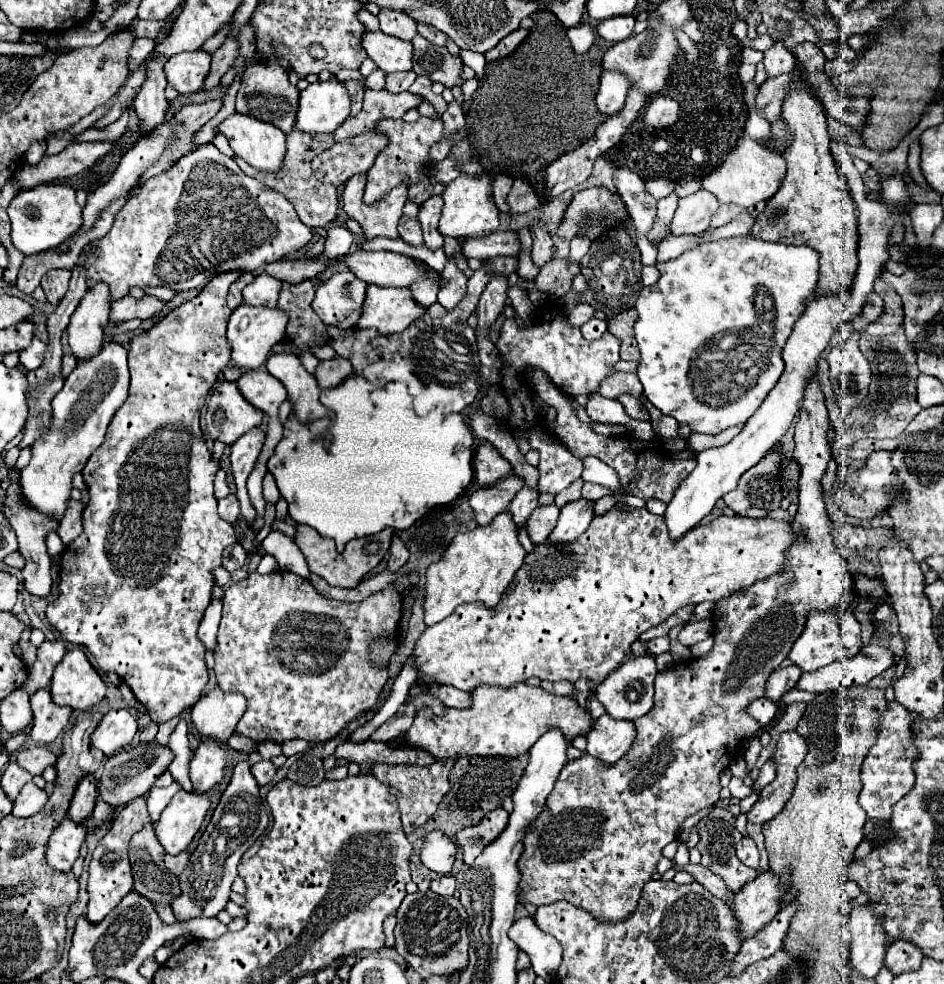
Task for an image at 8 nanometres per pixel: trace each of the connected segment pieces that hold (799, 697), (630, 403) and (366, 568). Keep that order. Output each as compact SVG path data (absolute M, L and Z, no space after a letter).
M791 690L791 692L787 692L785 696L783 696L783 704L793 704L793 702L811 702L813 698L815 698L817 694L813 694L813 692L803 692L803 690Z
M621 394L621 396L617 396L617 400L625 406L625 410L627 410L627 414L629 414L631 418L637 418L637 420L649 420L647 410L643 408L643 404L641 404L635 396L631 396L631 394Z
M303 524L297 526L297 546L303 550L309 570L313 574L321 576L323 580L327 580L329 586L337 586L337 588L355 588L385 558L385 554L389 552L389 546L391 546L391 538L393 538L391 530L381 530L379 534L351 540L345 546L345 552L341 554L341 552L337 552L335 542L331 542L331 538L319 536L309 526L303 526Z

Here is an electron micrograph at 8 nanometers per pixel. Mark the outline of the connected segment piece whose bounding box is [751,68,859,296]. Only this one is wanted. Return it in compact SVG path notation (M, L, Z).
M793 70L793 86L783 104L783 120L793 134L793 142L783 152L787 160L787 176L773 198L767 200L765 210L757 216L751 236L767 242L809 246L819 252L819 280L815 296L839 294L845 296L855 278L857 270L857 214L849 184L839 174L837 162L829 152L829 134L825 124L825 112L803 82L801 72Z

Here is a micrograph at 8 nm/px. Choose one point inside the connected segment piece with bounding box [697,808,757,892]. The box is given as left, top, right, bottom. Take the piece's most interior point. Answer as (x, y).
(718, 835)

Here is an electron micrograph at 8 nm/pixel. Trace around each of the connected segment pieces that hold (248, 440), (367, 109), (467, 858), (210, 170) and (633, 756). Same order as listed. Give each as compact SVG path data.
M253 428L247 434L243 434L239 440L231 444L231 470L237 484L237 498L241 502L241 514L255 514L255 508L251 506L251 500L247 496L245 482L255 468L255 460L263 448L265 432L261 428Z
M367 90L363 110L357 116L347 118L343 122L343 126L339 126L339 130L335 130L335 138L345 140L349 136L357 136L361 132L373 130L377 126L377 122L383 118L399 120L407 110L419 108L419 104L423 100L425 100L423 96L415 96L411 92L389 94L387 90L379 90L379 92Z
M503 806L491 810L487 814L487 820L483 818L483 822L479 822L479 826L469 826L463 828L461 832L455 834L455 844L463 850L463 862L467 866L473 864L473 860L483 852L483 848L495 840L495 836L499 836L503 832L503 828L507 826L507 810Z
M203 144L195 152L183 156L171 170L147 180L139 194L131 196L117 212L111 230L101 240L83 248L83 256L87 258L81 258L81 262L85 266L89 290L97 282L103 282L109 286L111 300L121 300L133 286L167 286L175 292L183 292L205 286L223 270L261 270L267 262L297 254L311 238L311 230L299 222L295 208L283 194L243 174L235 160L221 154L213 144Z
M811 376L807 380L807 388L805 388L805 396L803 400L799 402L799 416L797 416L797 422L795 422L795 452L793 452L793 458L799 462L801 466L801 478L799 478L799 512L793 520L793 528L797 532L803 532L803 538L807 542L795 542L791 546L791 550L787 550L787 562L783 564L783 570L777 572L775 576L763 580L763 582L755 582L753 586L749 588L743 588L735 594L731 594L729 598L723 598L715 604L715 610L713 610L713 634L715 634L715 646L711 648L709 654L701 656L701 658L695 658L695 660L687 660L687 662L679 662L679 664L671 664L667 670L659 672L657 678L655 678L655 704L653 708L641 716L639 720L633 720L633 726L635 726L635 740L633 740L633 746L629 748L629 752L615 764L603 764L599 762L597 758L591 758L589 754L581 756L579 760L573 760L569 762L561 774L559 774L559 780L556 780L554 788L551 794L547 798L545 808L543 808L543 814L539 814L539 818L531 824L535 826L535 832L531 828L527 828L527 838L523 840L525 842L525 852L523 852L523 858L519 860L519 868L523 870L523 878L521 878L521 884L519 884L519 902L531 902L535 906L543 906L543 904L553 904L553 902L559 902L559 900L567 900L587 912L593 912L597 918L601 920L609 920L609 922L617 922L619 918L627 918L635 906L637 906L637 900L639 900L639 894L645 886L645 882L651 880L653 872L657 870L657 862L661 860L661 850L663 846L667 846L669 842L677 840L677 832L681 828L681 824L685 822L685 818L693 816L697 810L701 808L709 808L713 806L717 800L719 800L719 774L723 772L723 768L727 768L731 764L731 760L735 758L737 754L737 746L743 742L743 740L749 740L751 736L755 736L755 732L761 728L759 722L749 716L747 712L747 706L761 698L763 696L763 690L765 690L765 682L769 678L769 674L773 670L779 668L779 664L787 658L791 646L795 644L795 640L801 636L803 628L805 628L805 622L807 622L807 616L809 612L813 610L819 610L819 612L841 612L841 610L851 610L853 604L855 604L855 584L853 584L853 576L849 574L847 570L847 564L843 562L843 558L839 556L837 552L837 546L835 546L835 540L831 536L831 520L827 518L825 514L825 504L823 504L823 486L821 486L821 478L825 474L825 468L827 468L827 462L831 458L831 444L827 442L827 428L829 428L829 416L827 416L827 408L825 408L825 396L821 392L821 386L817 382L815 376Z

